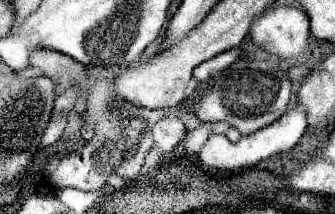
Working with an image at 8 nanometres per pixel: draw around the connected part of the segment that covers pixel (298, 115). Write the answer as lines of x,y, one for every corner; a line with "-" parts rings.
295,106
287,114
283,114
279,120
275,120
275,124
269,124
267,128
261,128
259,132
253,132
251,136
241,136
237,142
231,142
225,134
211,134
207,138
207,142
203,144
203,148
199,150
199,158
201,158
203,164
207,164
211,168
223,168
223,170
253,168
261,160
267,160
273,154
279,154
279,152
285,152
285,150
293,148
299,142
299,138
303,136
305,128
307,128
305,112
299,106

